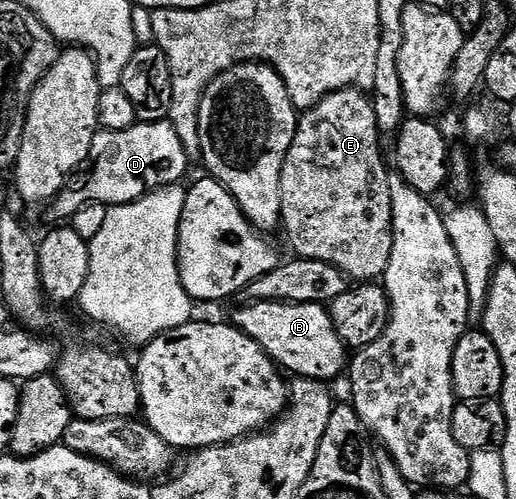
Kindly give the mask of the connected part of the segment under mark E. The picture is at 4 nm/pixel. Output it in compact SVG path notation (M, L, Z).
M353 88L338 90L301 115L280 176L281 229L286 230L293 253L300 258L332 264L347 279L358 284L370 284L381 279L392 256L391 171L386 170L386 162L382 159L381 141L376 112L369 97Z

